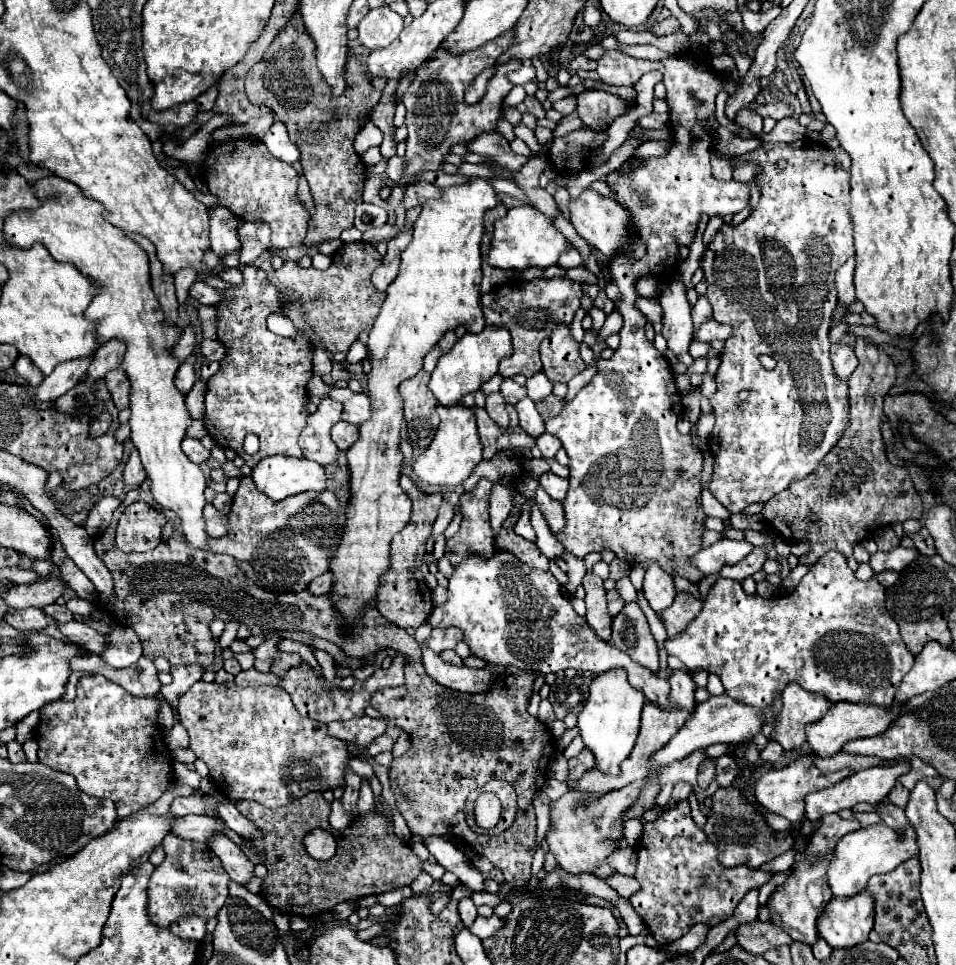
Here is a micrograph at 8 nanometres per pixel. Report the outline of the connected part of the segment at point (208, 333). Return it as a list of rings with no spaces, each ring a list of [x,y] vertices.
[[[197,305],[197,317],[205,339],[217,339],[217,311],[215,306]]]

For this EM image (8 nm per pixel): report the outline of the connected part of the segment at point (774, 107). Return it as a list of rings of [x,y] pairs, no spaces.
[[[777,101],[777,103],[767,103],[767,105],[757,105],[757,103],[751,103],[749,105],[751,109],[755,109],[761,117],[771,117],[775,121],[781,121],[785,117],[793,117],[795,111],[793,107],[789,107],[785,101]]]

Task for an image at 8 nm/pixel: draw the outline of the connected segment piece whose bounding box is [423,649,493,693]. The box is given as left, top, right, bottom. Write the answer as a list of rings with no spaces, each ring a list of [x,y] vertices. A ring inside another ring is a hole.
[[[431,649],[423,651],[423,665],[429,676],[445,687],[459,689],[463,693],[483,693],[493,685],[493,671],[489,669],[471,669],[471,667],[455,667],[443,663],[437,653]]]

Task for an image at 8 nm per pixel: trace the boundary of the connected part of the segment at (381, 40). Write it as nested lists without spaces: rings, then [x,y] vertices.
[[[387,5],[371,9],[357,25],[358,38],[369,49],[391,45],[403,31],[403,17]]]

